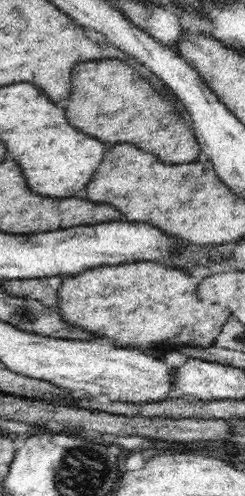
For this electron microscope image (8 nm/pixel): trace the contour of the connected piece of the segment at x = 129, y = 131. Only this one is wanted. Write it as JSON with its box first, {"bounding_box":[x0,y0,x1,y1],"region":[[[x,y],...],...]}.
{"bounding_box":[66,58,201,164],"region":[[[102,58],[94,62],[76,64],[76,70],[72,72],[72,94],[68,98],[66,116],[74,128],[78,128],[90,136],[96,136],[102,142],[110,142],[110,144],[132,142],[138,148],[144,148],[146,152],[152,152],[160,160],[172,162],[172,164],[198,160],[201,150],[192,129],[186,126],[180,111],[173,104],[168,104],[167,100],[148,84],[148,80],[134,70],[134,67],[121,59]]]}

